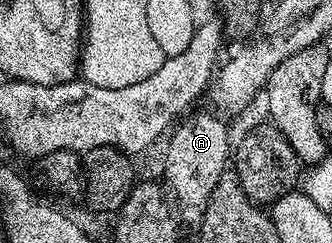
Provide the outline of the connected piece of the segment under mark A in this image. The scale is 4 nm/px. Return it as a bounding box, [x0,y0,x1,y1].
[162,111,230,224]

